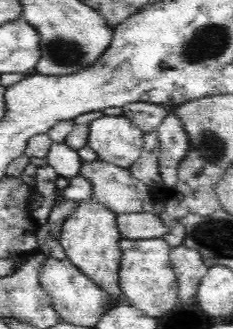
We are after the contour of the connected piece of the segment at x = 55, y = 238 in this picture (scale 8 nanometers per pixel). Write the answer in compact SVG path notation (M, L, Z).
M68 200L67 202L58 201L55 203L49 217L39 226L37 233L37 245L47 258L63 260L66 259L66 252L62 244L60 244L60 233L62 225L68 219L68 215L74 213L74 209L80 205L82 201Z

